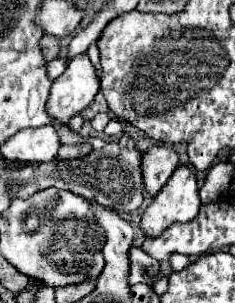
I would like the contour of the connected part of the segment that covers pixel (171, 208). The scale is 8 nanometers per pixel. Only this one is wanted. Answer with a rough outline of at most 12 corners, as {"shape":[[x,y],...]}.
{"shape":[[180,165],[142,215],[156,237],[194,219],[200,199],[194,169]]}

